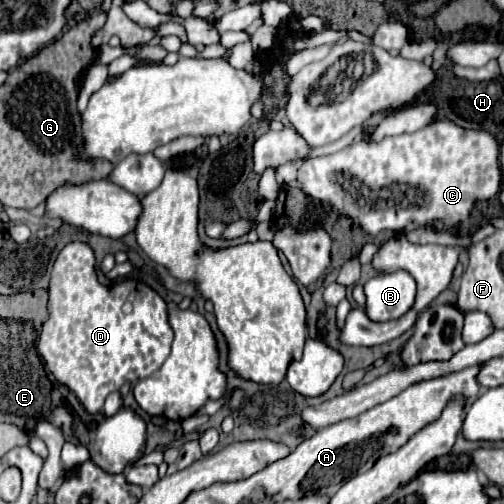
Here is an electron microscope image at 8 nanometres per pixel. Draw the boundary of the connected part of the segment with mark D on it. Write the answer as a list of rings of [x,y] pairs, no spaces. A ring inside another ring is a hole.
[[[69,242],[59,252],[51,270],[47,308],[49,318],[41,326],[37,338],[37,354],[49,372],[53,372],[55,380],[65,384],[65,388],[69,388],[91,414],[101,410],[107,394],[119,390],[127,382],[137,382],[145,376],[153,376],[153,372],[157,372],[157,368],[161,368],[165,362],[165,356],[169,356],[173,332],[167,322],[167,304],[157,292],[137,280],[125,280],[111,288],[103,286],[97,278],[93,248],[85,242]],[[125,302],[131,304],[133,312],[123,312]]]

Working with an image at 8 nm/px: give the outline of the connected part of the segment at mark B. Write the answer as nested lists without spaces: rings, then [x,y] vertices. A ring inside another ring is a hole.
[[[405,270],[377,274],[365,282],[365,296],[365,314],[371,322],[399,320],[415,302],[415,280]]]

